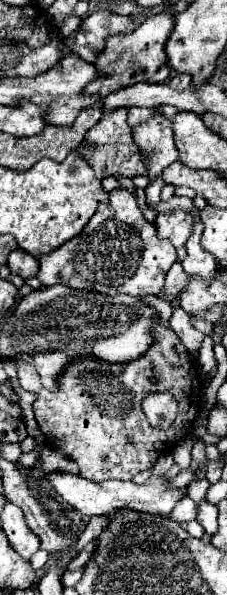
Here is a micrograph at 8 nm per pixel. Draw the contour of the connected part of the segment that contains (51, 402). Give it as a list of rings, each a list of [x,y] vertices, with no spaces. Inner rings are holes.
[[[157,322],[151,326],[151,348],[137,360],[127,364],[109,364],[105,360],[81,354],[73,358],[69,366],[57,380],[57,390],[47,390],[35,366],[17,368],[17,382],[27,392],[33,392],[37,400],[33,402],[35,420],[39,430],[45,434],[53,448],[59,448],[79,464],[81,476],[91,482],[103,480],[131,480],[139,472],[151,470],[153,462],[161,452],[171,450],[179,440],[183,440],[195,418],[199,416],[199,378],[189,368],[189,354],[179,342],[177,334]],[[167,390],[179,402],[179,412],[175,422],[167,430],[151,428],[145,414],[141,412],[141,400],[147,392]]]

